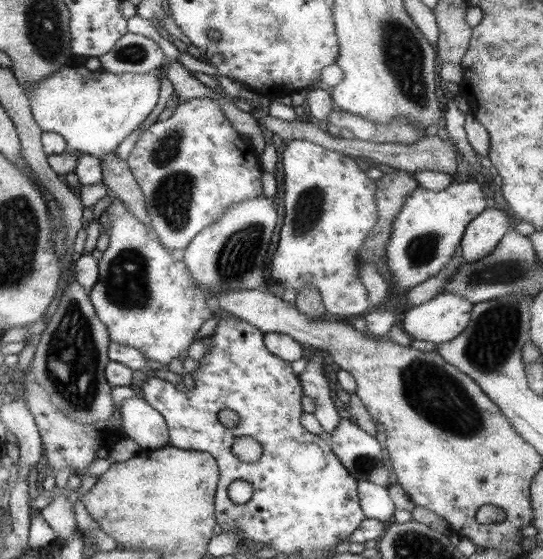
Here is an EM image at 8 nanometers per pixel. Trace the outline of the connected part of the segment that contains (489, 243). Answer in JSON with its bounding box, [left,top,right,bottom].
[459,208,509,262]

